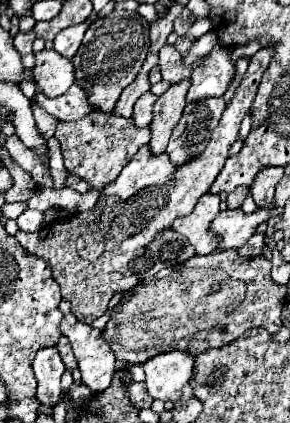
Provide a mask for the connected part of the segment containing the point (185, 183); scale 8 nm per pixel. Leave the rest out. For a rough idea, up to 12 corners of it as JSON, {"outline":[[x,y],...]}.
{"outline":[[274,43],[250,59],[204,153],[172,183],[16,233],[78,321],[140,279],[134,253],[214,183]]}

